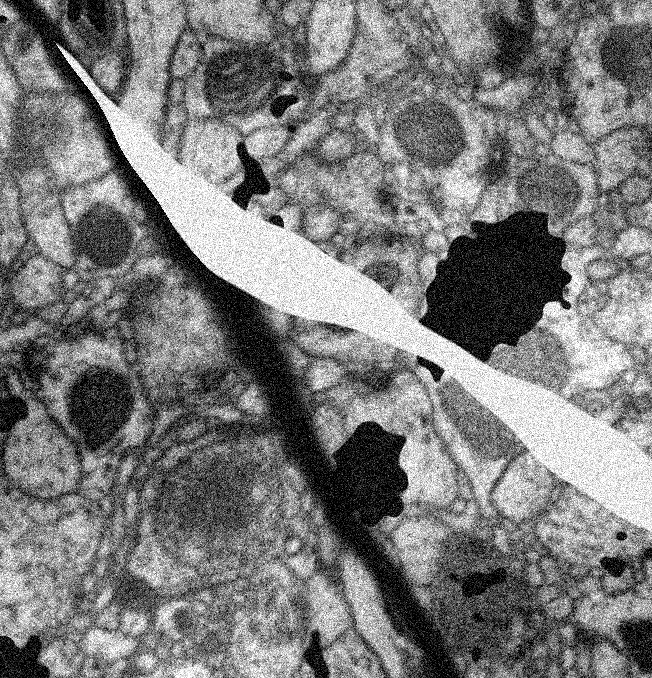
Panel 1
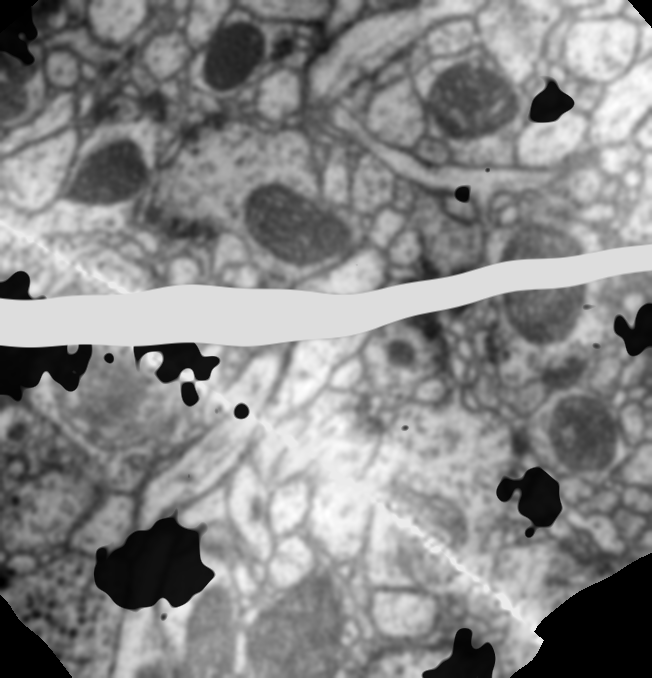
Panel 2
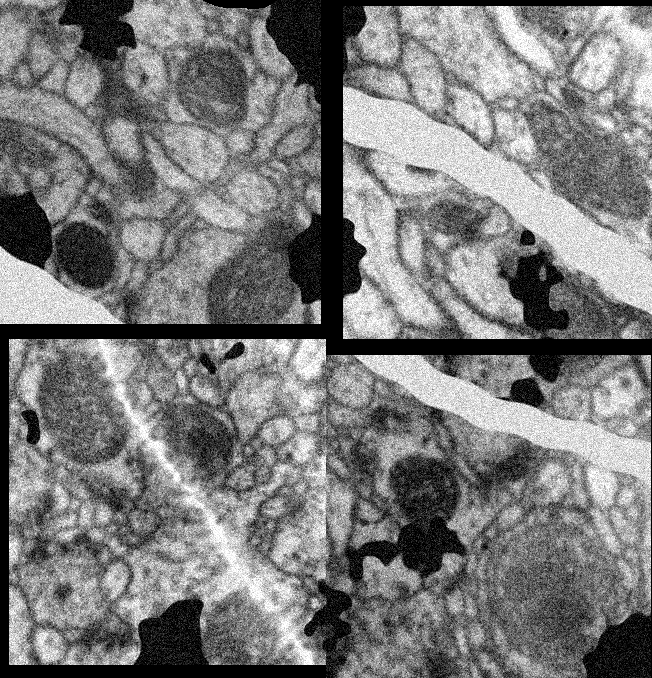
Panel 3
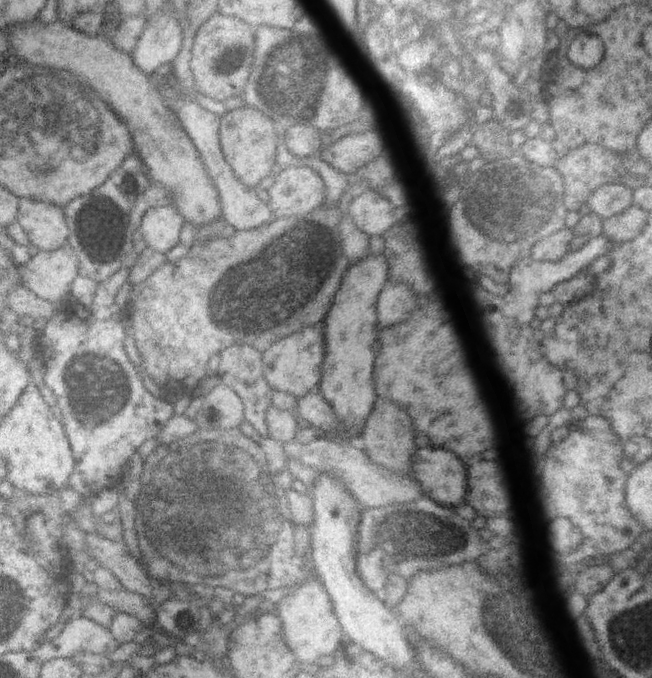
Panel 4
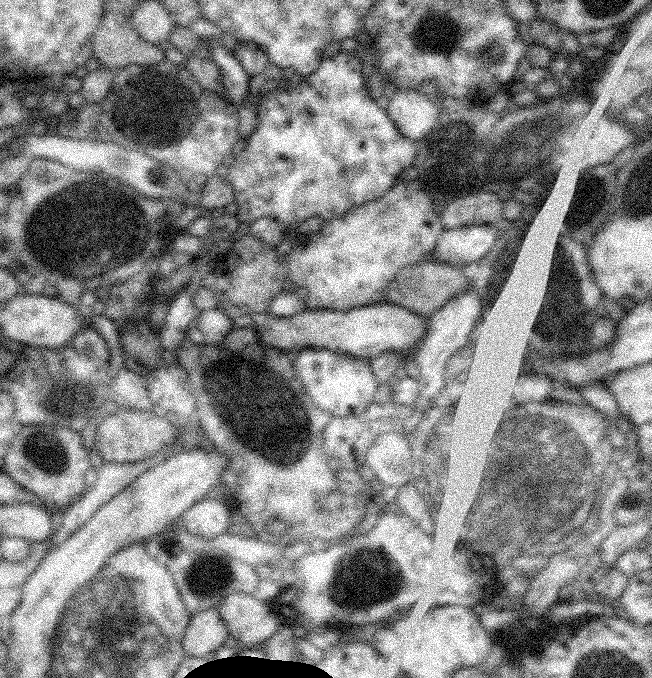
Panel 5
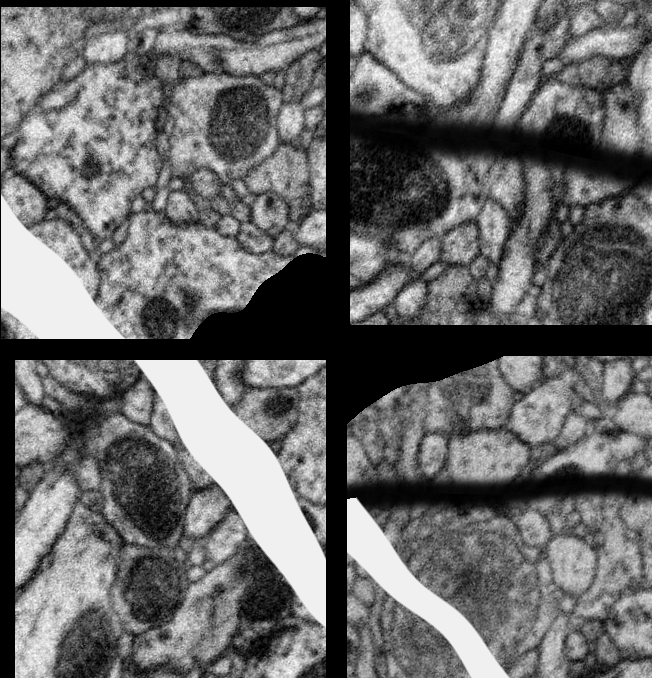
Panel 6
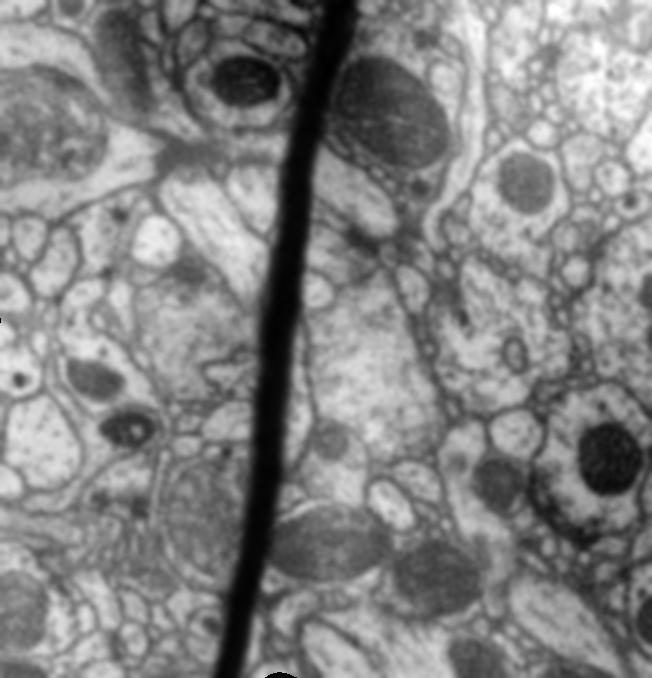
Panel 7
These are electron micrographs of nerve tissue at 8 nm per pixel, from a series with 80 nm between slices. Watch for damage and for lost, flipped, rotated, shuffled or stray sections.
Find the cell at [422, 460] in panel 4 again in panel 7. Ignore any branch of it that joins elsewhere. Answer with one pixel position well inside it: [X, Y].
[385, 499]

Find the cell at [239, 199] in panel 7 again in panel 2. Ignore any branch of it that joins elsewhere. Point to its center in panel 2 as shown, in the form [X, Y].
[395, 115]

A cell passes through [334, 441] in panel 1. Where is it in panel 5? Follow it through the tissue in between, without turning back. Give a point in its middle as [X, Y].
[423, 288]

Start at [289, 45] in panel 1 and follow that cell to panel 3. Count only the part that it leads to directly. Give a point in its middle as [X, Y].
[217, 89]

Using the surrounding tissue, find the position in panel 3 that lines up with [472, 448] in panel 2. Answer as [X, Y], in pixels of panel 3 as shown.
[185, 556]

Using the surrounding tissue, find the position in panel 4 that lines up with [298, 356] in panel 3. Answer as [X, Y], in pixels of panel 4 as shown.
[650, 133]

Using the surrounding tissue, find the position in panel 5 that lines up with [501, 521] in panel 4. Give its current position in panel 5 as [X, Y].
[515, 202]

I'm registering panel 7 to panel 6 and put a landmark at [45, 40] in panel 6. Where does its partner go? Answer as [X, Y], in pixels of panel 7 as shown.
[377, 344]

